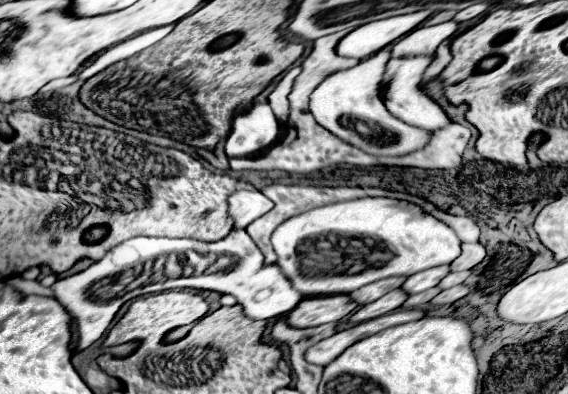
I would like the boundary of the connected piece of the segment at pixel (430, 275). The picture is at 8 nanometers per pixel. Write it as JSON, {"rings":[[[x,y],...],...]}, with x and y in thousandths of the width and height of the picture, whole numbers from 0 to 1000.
{"rings":[[[768,675],[768,680],[754,680],[754,685],[743,685],[743,690],[732,690],[732,695],[725,695],[725,701],[708,721],[708,731],[711,731],[718,746],[746,741],[746,736],[768,726],[789,690],[792,690],[789,675]]]}

